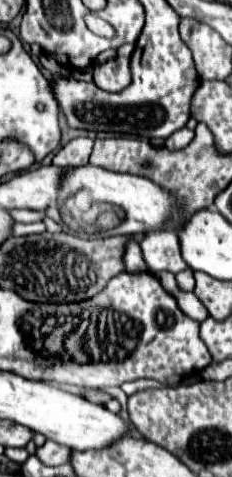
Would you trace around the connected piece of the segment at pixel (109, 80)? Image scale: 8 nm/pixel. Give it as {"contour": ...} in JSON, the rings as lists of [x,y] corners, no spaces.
{"contour":[[[116,56],[104,64],[94,66],[94,84],[106,92],[120,92],[130,84],[128,58]]]}

